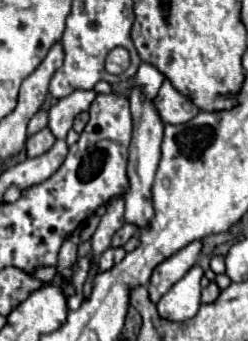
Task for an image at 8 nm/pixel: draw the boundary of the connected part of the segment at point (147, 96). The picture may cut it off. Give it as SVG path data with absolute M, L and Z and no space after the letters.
M141 63L137 75L133 77L133 89L129 95L131 101L131 115L133 115L133 141L129 147L129 191L125 193L125 221L135 223L137 227L147 225L147 221L153 217L153 205L151 205L151 185L153 177L161 159L161 141L163 141L163 127L161 115L157 113L157 107L153 105L153 97L157 97L161 81L165 81L165 75L149 63Z

